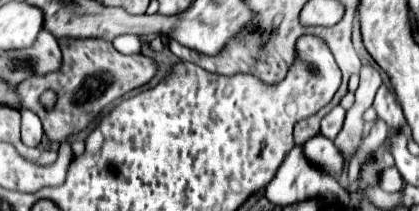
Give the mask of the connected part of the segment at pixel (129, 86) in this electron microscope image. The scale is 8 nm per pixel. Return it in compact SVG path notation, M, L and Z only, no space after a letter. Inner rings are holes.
M59 39L59 47L63 51L63 67L59 67L59 71L53 71L51 75L33 75L31 79L25 79L19 85L19 95L21 95L23 107L27 107L39 115L39 119L43 121L43 131L49 137L49 141L67 143L67 137L83 131L89 125L89 121L93 121L107 105L111 105L119 97L123 97L125 93L149 83L155 77L155 61L151 57L147 57L143 53L123 55L111 43L103 43L103 39ZM47 89L55 91L55 95L57 95L53 109L45 109L41 105L41 95Z

